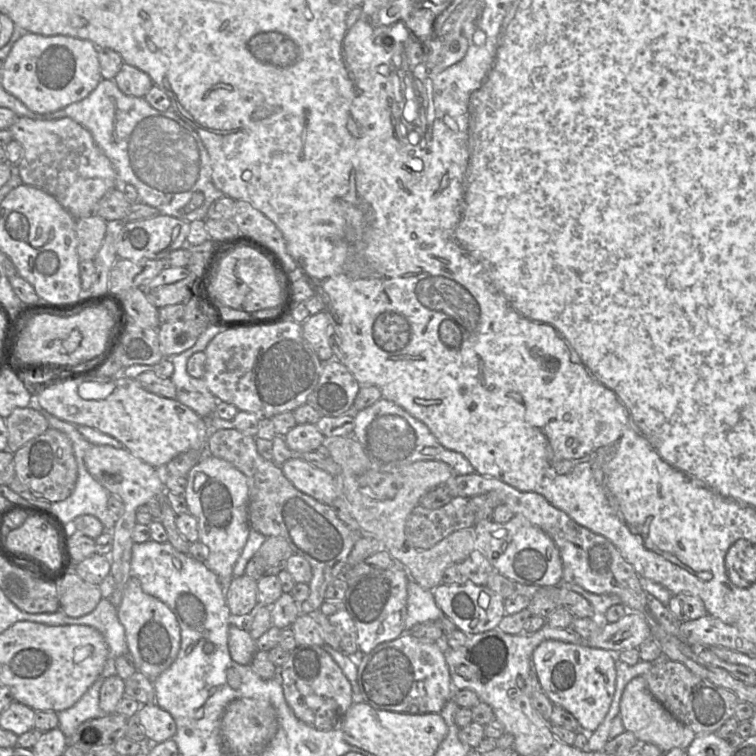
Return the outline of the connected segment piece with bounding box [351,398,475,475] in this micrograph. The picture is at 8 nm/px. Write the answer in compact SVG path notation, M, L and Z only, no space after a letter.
M384 398L354 413L354 429L351 435L360 443L375 471L398 471L401 467L417 461L433 460L447 463L454 475L475 472L463 454L442 446L423 422L396 403Z

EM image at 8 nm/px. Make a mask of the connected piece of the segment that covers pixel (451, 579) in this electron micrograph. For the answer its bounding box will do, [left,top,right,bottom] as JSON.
[443,549,493,585]

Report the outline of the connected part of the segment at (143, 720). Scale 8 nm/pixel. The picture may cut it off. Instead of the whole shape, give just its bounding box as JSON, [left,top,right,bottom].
[136,704,177,750]

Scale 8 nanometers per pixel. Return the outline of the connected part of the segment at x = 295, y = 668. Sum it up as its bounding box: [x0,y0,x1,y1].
[278,646,353,731]

